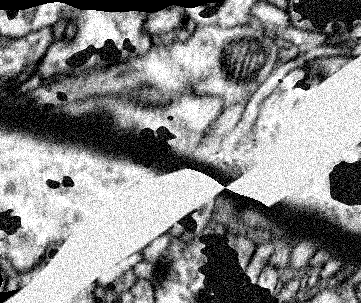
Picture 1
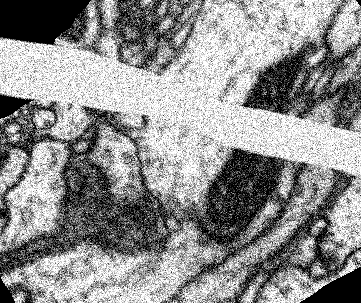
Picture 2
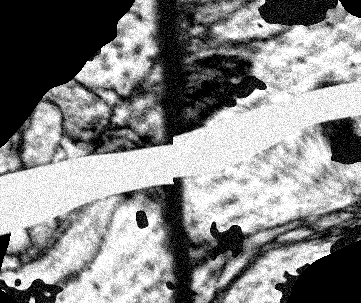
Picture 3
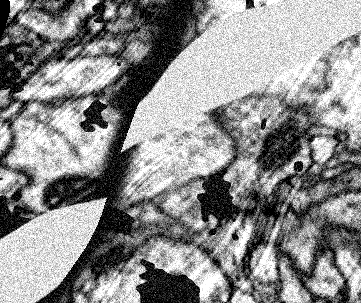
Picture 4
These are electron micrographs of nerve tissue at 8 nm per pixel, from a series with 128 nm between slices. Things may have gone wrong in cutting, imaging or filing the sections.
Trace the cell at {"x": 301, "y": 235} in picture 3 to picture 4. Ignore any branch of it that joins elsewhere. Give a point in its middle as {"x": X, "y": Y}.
{"x": 274, "y": 151}

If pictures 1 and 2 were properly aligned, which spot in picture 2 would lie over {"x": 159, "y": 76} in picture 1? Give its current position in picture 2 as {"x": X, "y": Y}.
{"x": 222, "y": 300}

